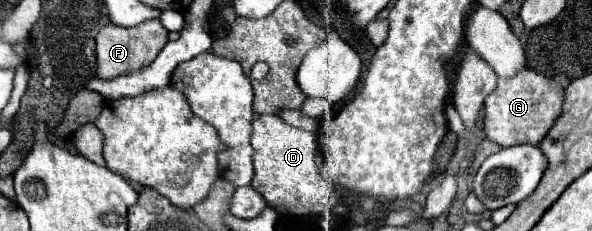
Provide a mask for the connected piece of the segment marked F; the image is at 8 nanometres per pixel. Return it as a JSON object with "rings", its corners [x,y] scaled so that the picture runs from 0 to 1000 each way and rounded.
{"rings":[[[265,82],[242,91],[238,108],[228,108],[221,126],[208,126],[208,117],[184,100],[164,143],[160,186],[164,186],[164,221],[160,221],[164,333],[167,342],[194,342],[201,325],[218,325],[218,316],[228,316],[228,307],[252,290],[252,273],[262,264],[265,229],[282,186],[282,126]]]}

